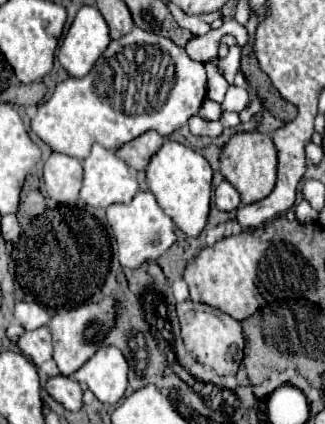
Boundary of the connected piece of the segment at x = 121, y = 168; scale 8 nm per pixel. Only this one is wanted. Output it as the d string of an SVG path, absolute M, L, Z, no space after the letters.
M93 144L89 158L83 160L85 178L81 188L81 200L93 208L107 208L111 204L127 204L133 200L133 196L139 192L137 178L131 174L129 166L115 156L115 152L103 148L101 144Z

